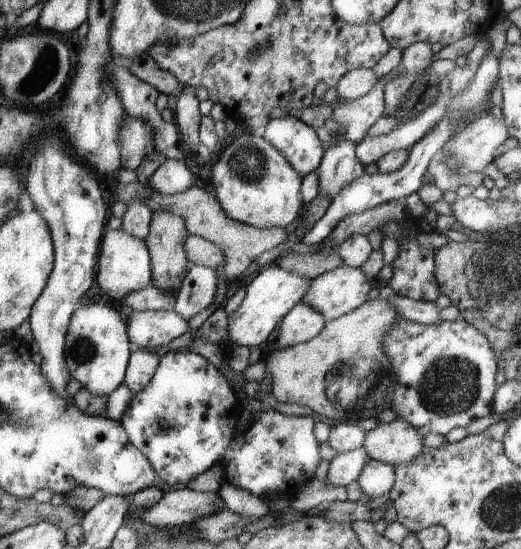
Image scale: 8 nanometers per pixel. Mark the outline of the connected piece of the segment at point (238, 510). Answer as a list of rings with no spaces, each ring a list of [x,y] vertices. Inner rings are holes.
[[[224,482],[217,494],[226,509],[245,518],[263,518],[265,514],[269,514],[270,508],[264,500],[233,484]]]

